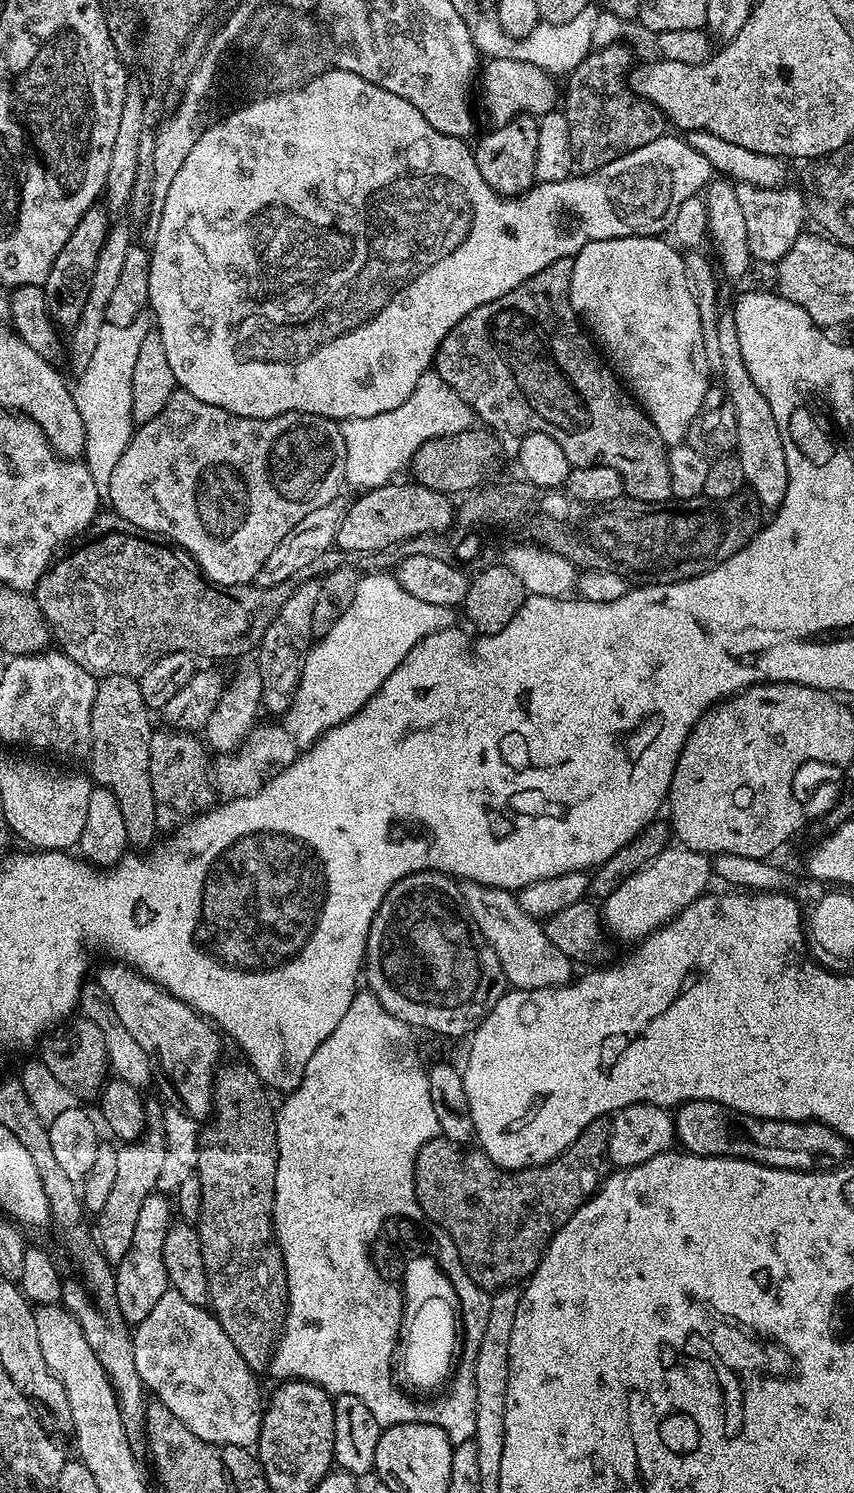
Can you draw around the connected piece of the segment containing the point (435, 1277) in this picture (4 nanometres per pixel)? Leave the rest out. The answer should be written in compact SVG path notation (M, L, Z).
M425 1254L422 1258L414 1258L409 1261L403 1270L403 1348L400 1354L402 1358L402 1374L405 1380L414 1388L428 1390L436 1388L440 1384L447 1383L454 1370L454 1359L456 1349L454 1344L458 1342L458 1312L455 1308L457 1303L455 1290L440 1268L439 1261L430 1254Z

